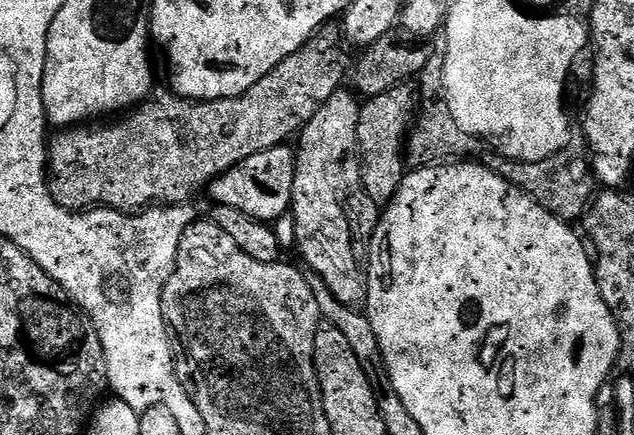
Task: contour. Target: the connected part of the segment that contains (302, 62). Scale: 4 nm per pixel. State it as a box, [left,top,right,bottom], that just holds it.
[47,22,351,214]

